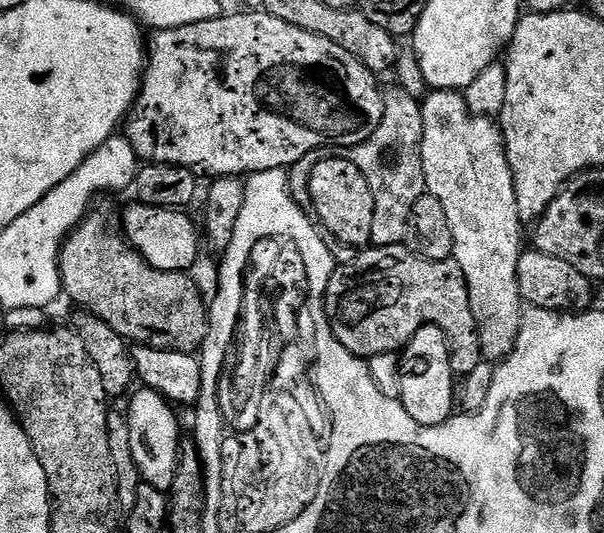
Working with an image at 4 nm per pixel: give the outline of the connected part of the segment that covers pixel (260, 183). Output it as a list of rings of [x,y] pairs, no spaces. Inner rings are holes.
[[[285,169],[251,173],[244,186],[244,205],[242,214],[238,214],[237,225],[234,226],[234,238],[230,246],[222,253],[224,260],[220,264],[220,285],[216,288],[216,297],[211,297],[208,310],[208,337],[204,339],[204,346],[198,359],[202,366],[202,390],[200,401],[194,405],[194,428],[208,428],[212,432],[212,412],[216,412],[216,372],[220,372],[220,360],[229,360],[234,348],[237,325],[242,315],[243,276],[247,269],[247,262],[255,244],[259,239],[276,238],[289,240],[299,250],[298,258],[304,264],[308,275],[307,295],[312,304],[323,304],[328,283],[338,267],[334,257],[330,254],[327,239],[313,222],[306,216],[307,211],[294,202],[289,193],[288,173]]]

